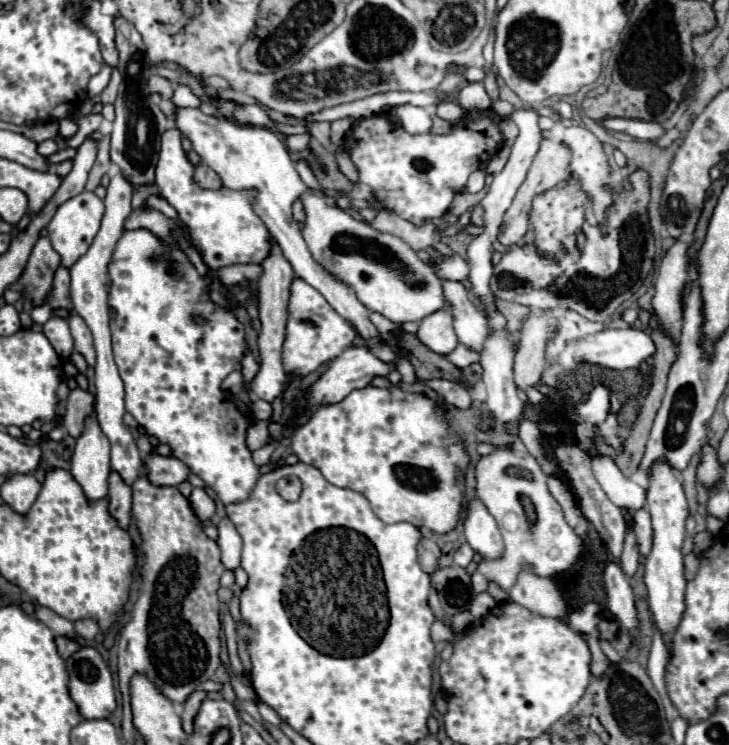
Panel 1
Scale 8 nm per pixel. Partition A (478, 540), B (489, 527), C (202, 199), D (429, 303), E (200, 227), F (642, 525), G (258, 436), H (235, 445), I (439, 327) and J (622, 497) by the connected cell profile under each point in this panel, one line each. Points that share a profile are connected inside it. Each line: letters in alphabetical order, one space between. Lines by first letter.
A B
C E
D
F
G
H
I
J

